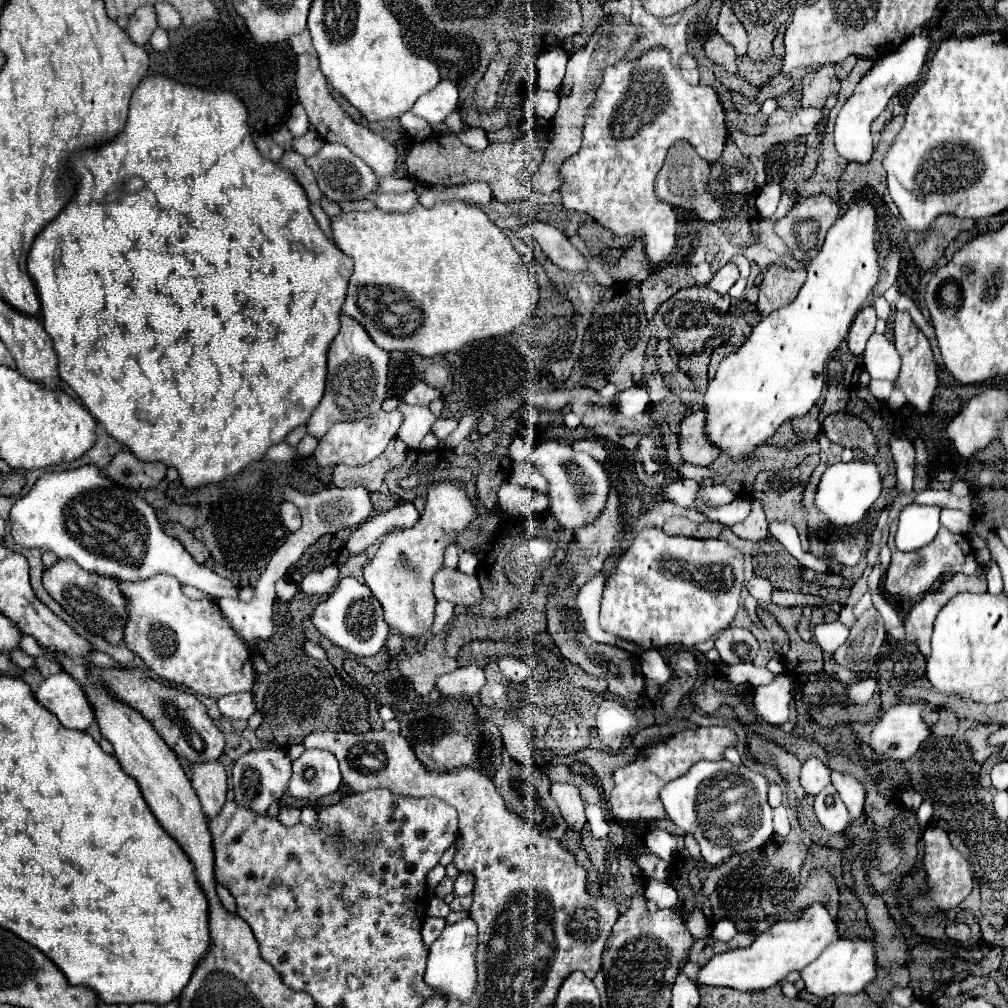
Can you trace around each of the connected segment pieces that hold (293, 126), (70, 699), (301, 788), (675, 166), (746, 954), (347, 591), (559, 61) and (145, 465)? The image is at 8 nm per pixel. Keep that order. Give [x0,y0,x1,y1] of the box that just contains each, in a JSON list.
[[287,104,309,136],[35,672,95,730],[287,750,341,802],[655,142,721,224],[699,904,839,990],[311,576,389,656],[536,46,569,90],[107,450,167,492]]

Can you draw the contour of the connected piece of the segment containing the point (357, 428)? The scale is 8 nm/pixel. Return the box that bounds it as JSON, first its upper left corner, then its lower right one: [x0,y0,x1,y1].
[315,412,401,466]

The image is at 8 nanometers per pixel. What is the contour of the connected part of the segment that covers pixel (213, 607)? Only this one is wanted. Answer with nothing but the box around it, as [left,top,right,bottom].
[119,576,255,698]

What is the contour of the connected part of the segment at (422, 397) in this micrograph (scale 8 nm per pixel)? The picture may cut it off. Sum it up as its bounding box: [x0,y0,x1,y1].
[403,380,441,406]

